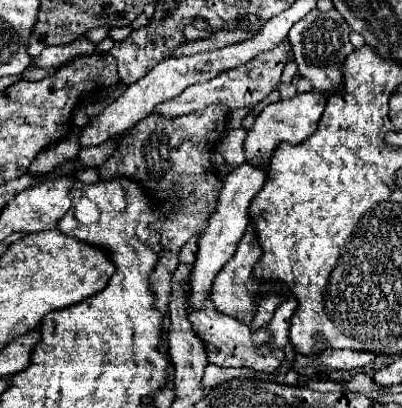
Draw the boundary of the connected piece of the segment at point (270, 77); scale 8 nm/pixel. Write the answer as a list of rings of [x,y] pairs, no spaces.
[[[278,45],[276,49],[260,51],[256,57],[252,57],[252,61],[248,61],[244,65],[238,65],[236,69],[228,69],[228,71],[220,73],[218,77],[210,79],[210,81],[196,83],[196,85],[188,87],[180,97],[176,97],[172,101],[166,101],[166,103],[160,103],[154,111],[158,111],[164,117],[180,117],[184,113],[204,109],[204,107],[212,105],[212,103],[220,103],[220,105],[226,105],[230,109],[240,109],[240,107],[252,109],[258,103],[262,103],[280,85],[280,75],[282,75],[282,69],[286,65],[284,53],[288,49],[290,47],[286,47],[286,45]]]

